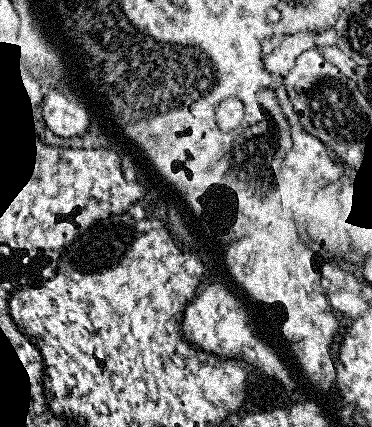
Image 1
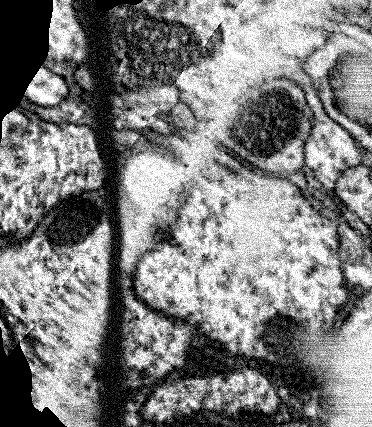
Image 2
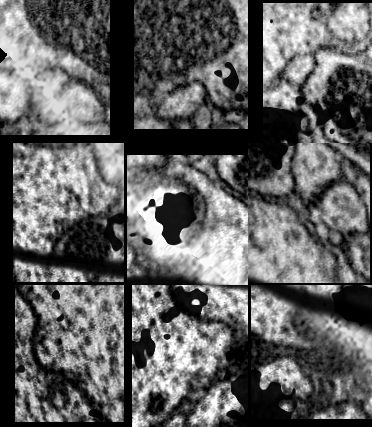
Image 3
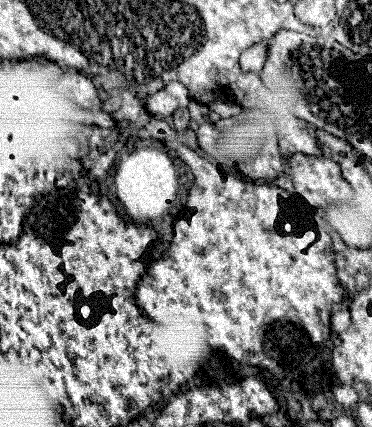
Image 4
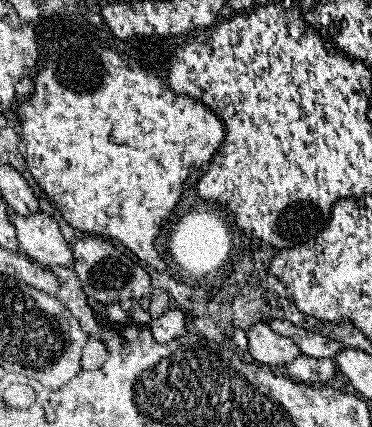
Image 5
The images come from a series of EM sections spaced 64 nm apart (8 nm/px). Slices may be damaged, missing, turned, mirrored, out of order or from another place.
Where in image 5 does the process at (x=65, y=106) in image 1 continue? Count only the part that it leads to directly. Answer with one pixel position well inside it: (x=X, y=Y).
(x=370, y=377)

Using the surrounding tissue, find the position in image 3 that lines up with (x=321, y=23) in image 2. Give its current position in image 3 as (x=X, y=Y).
(x=327, y=47)

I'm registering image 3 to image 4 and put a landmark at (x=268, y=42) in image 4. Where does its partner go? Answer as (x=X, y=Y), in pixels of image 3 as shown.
(x=299, y=59)

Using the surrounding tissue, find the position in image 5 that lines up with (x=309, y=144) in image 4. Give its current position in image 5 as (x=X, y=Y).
(x=38, y=266)

